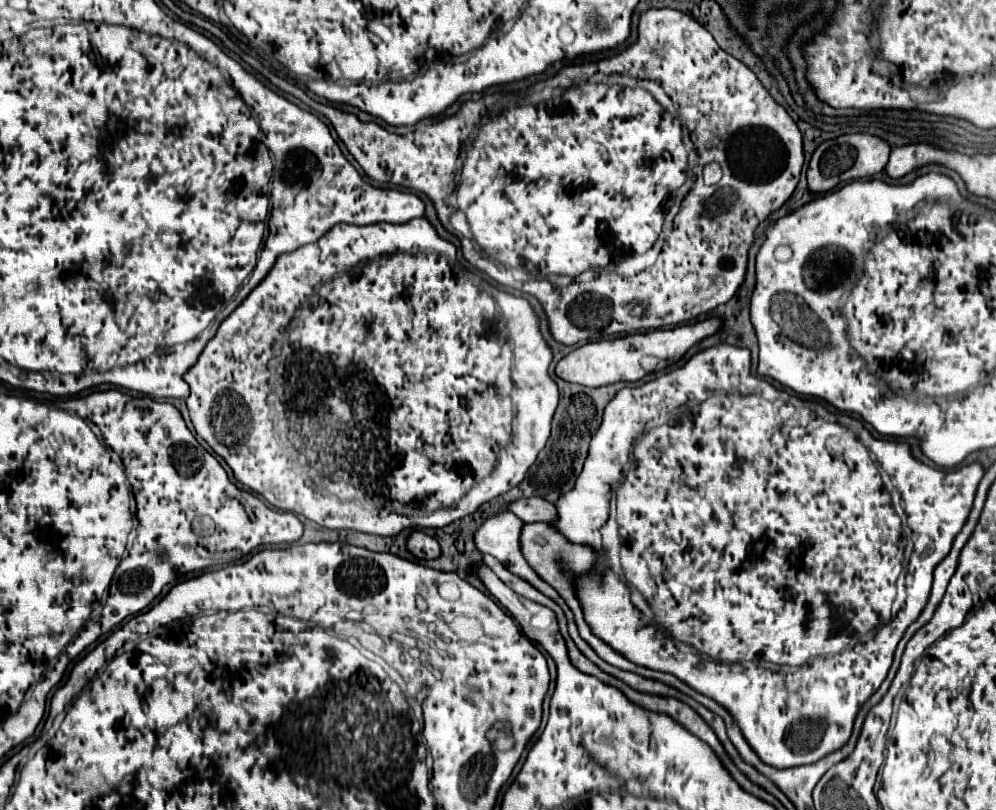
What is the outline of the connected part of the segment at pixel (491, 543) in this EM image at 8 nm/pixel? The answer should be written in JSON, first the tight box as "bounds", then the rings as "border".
{"bounds":[475,511,573,621],"border":[[[511,511],[499,513],[499,515],[495,515],[495,517],[489,517],[489,519],[483,521],[483,525],[477,529],[477,533],[475,533],[475,545],[477,545],[477,549],[479,549],[481,553],[489,553],[489,555],[497,557],[511,573],[515,573],[515,575],[519,575],[521,579],[529,581],[529,583],[531,583],[533,587],[537,587],[541,593],[545,593],[547,597],[551,597],[553,601],[557,601],[557,603],[561,605],[561,609],[565,611],[567,621],[573,621],[573,613],[571,613],[571,609],[565,605],[565,601],[561,599],[561,595],[559,595],[551,585],[545,585],[545,581],[541,581],[541,577],[537,577],[537,573],[533,573],[533,569],[529,569],[529,565],[525,565],[525,557],[521,557],[521,547],[519,547],[519,533],[521,533],[523,525],[525,525],[525,523],[523,523],[519,517],[515,517],[515,513],[511,513]]]}

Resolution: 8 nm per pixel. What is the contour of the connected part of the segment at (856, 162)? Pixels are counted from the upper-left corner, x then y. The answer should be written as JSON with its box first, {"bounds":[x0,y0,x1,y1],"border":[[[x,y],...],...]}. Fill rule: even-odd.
{"bounds":[807,133,891,191],"border":[[[845,133],[835,139],[827,139],[815,149],[815,153],[809,161],[809,167],[807,167],[809,189],[811,191],[829,191],[843,181],[873,177],[885,169],[885,165],[889,161],[889,153],[891,153],[891,145],[887,141],[883,141],[881,137],[869,135],[869,133]]]}

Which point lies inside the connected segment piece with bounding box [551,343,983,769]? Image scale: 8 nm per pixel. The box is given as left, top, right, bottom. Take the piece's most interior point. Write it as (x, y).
(757, 530)

